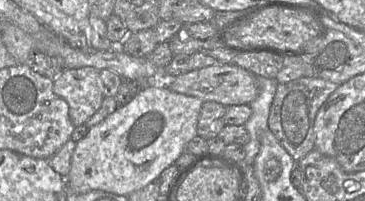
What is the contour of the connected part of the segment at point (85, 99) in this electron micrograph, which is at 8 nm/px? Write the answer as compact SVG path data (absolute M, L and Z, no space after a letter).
M93 67L64 69L54 79L54 93L67 102L75 127L85 124L101 107L104 94L99 73Z

